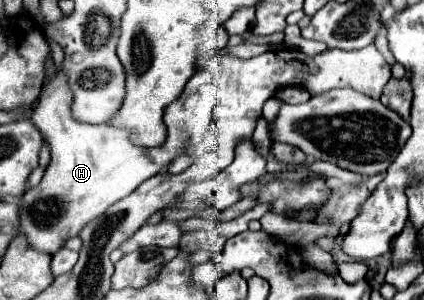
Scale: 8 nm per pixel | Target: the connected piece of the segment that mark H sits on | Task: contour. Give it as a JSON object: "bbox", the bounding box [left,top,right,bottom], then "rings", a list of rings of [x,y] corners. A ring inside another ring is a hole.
{"bbox":[19,69,201,255],"rings":[[[57,69],[57,73],[43,85],[29,117],[43,135],[43,141],[49,145],[51,163],[45,169],[41,183],[21,197],[23,215],[19,207],[19,219],[21,231],[27,235],[29,243],[49,255],[57,253],[69,237],[75,237],[89,221],[103,215],[113,203],[131,195],[143,181],[167,169],[173,157],[189,153],[201,139],[195,137],[195,127],[189,121],[195,105],[191,105],[191,99],[185,93],[165,109],[165,143],[151,149],[131,145],[129,133],[115,125],[75,121],[71,101],[73,93],[67,85],[67,75],[63,69]]]}

